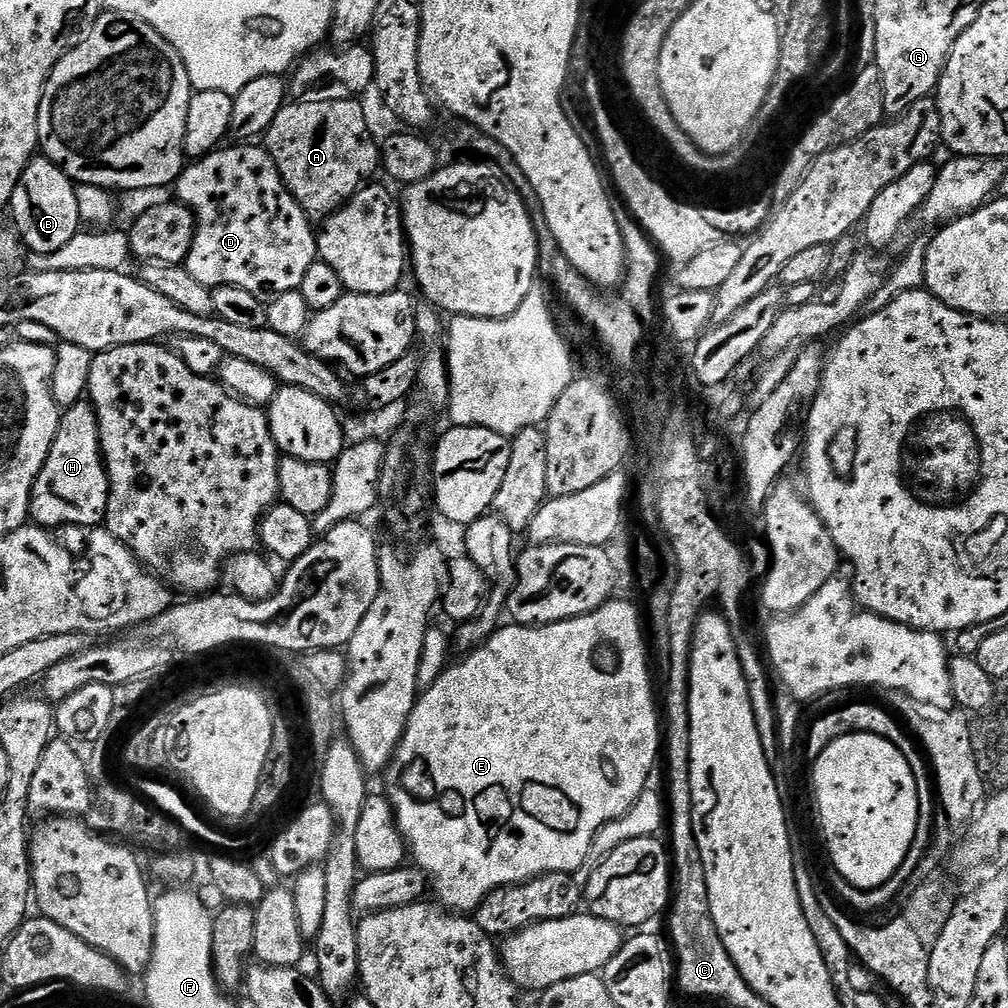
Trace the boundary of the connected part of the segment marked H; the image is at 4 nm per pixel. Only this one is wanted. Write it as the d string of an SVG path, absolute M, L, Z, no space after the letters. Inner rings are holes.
M79 402L63 409L50 454L32 487L33 501L48 500L56 524L77 524L85 530L103 525L108 505L108 471L100 453L96 414L91 403Z

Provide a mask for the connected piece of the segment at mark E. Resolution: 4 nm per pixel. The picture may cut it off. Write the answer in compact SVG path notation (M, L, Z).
M613 598L590 614L553 624L525 626L512 622L509 625L509 628L497 627L480 647L473 648L456 665L445 667L442 675L417 695L400 745L382 776L388 787L386 799L396 815L396 827L404 837L411 863L424 873L431 891L432 888L436 891L435 899L457 914L475 913L480 903L499 888L524 884L535 876L551 872L575 874L582 862L588 860L596 831L626 814L649 787L648 775L656 764L656 755L662 752L662 720L658 715L657 697L656 700L652 697L644 632L640 629L640 616L630 601Z

